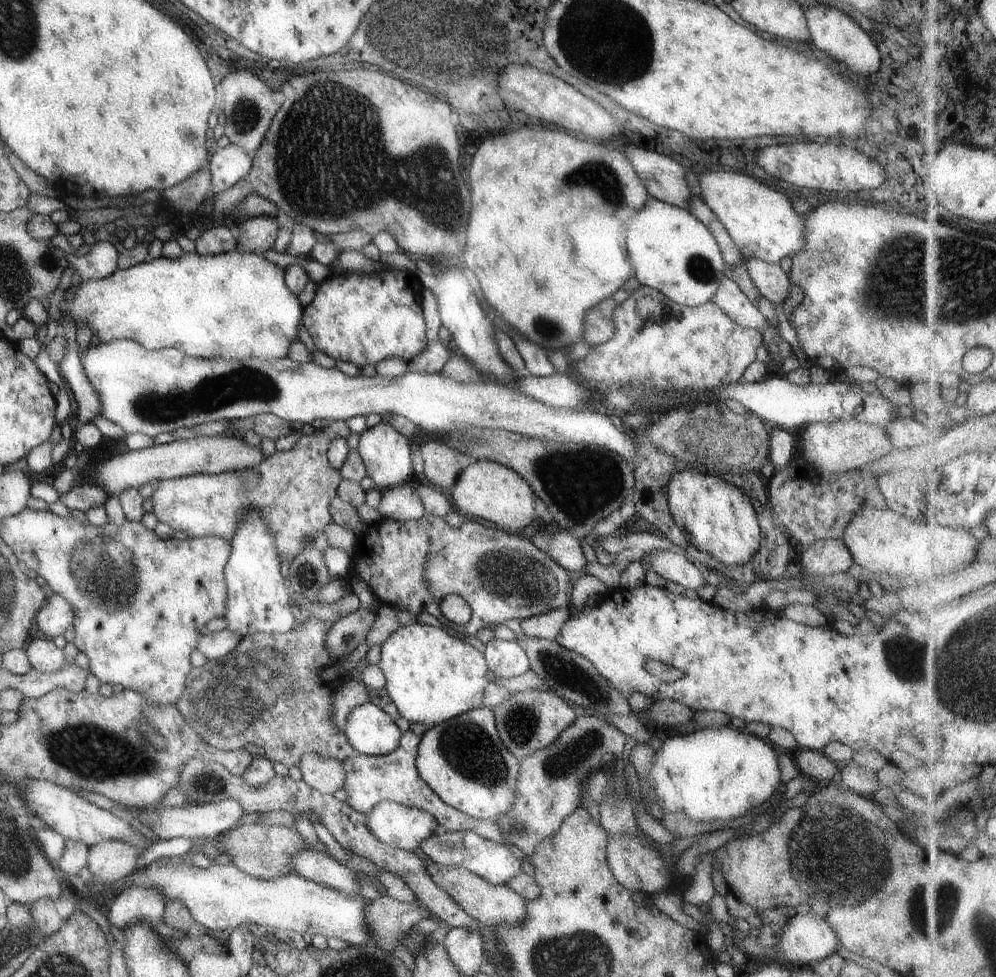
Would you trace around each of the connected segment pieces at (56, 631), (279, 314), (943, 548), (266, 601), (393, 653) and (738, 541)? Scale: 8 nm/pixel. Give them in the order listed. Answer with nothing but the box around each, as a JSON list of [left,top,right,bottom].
[[37,593,75,639],[58,249,303,360],[841,508,980,580],[223,510,297,637],[376,623,488,727],[667,470,759,566]]

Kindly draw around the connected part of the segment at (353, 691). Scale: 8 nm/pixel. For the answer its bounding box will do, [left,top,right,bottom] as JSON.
[331,682,367,730]

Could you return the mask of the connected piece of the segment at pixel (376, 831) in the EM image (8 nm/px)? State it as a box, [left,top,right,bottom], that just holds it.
[365,800,438,851]

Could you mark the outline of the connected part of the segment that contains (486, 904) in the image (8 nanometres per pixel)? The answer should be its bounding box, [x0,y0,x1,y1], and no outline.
[423,859,526,928]

